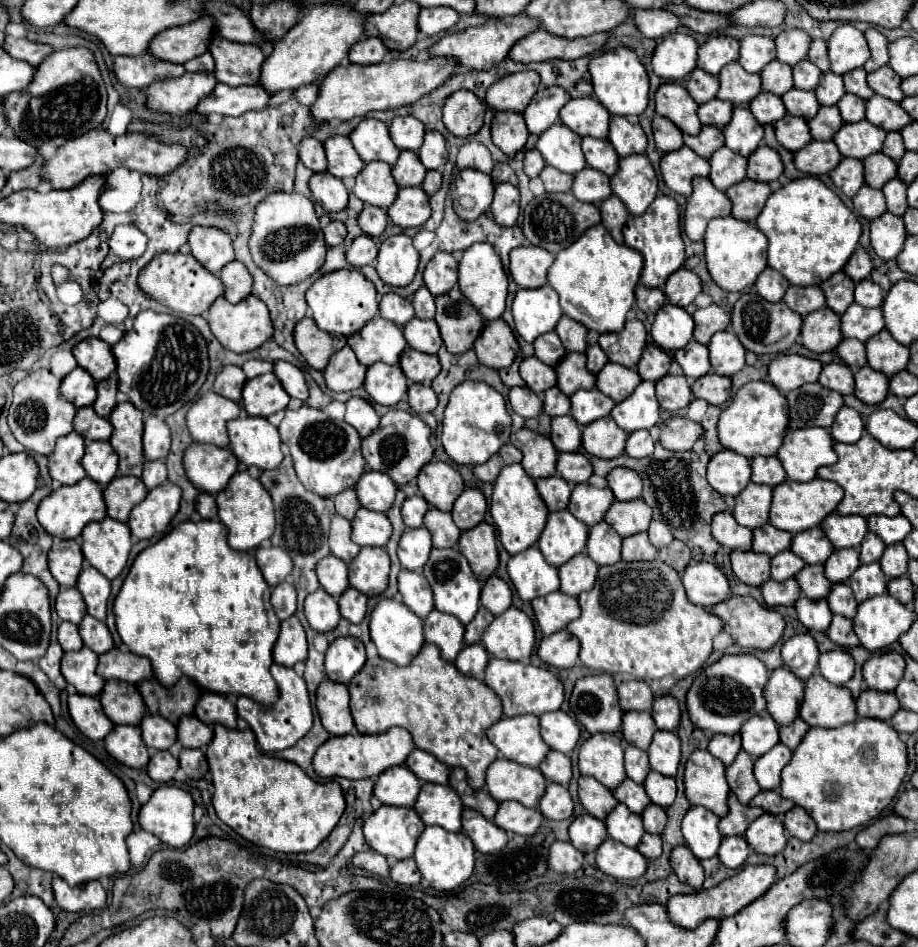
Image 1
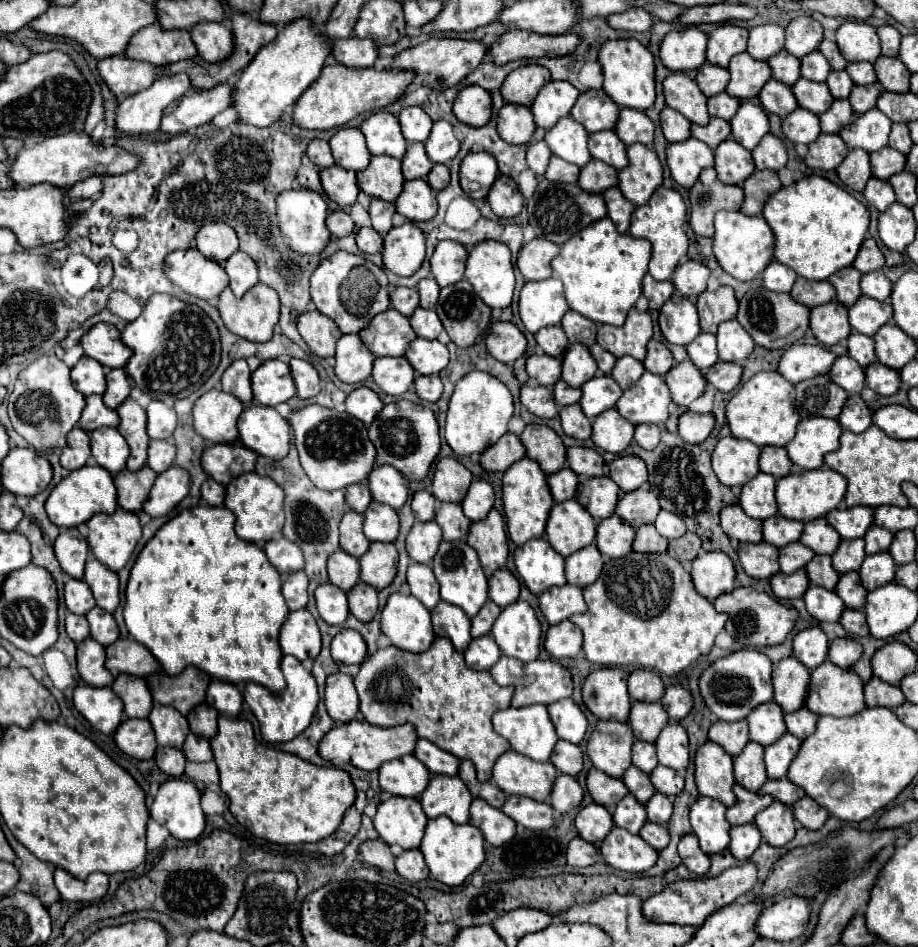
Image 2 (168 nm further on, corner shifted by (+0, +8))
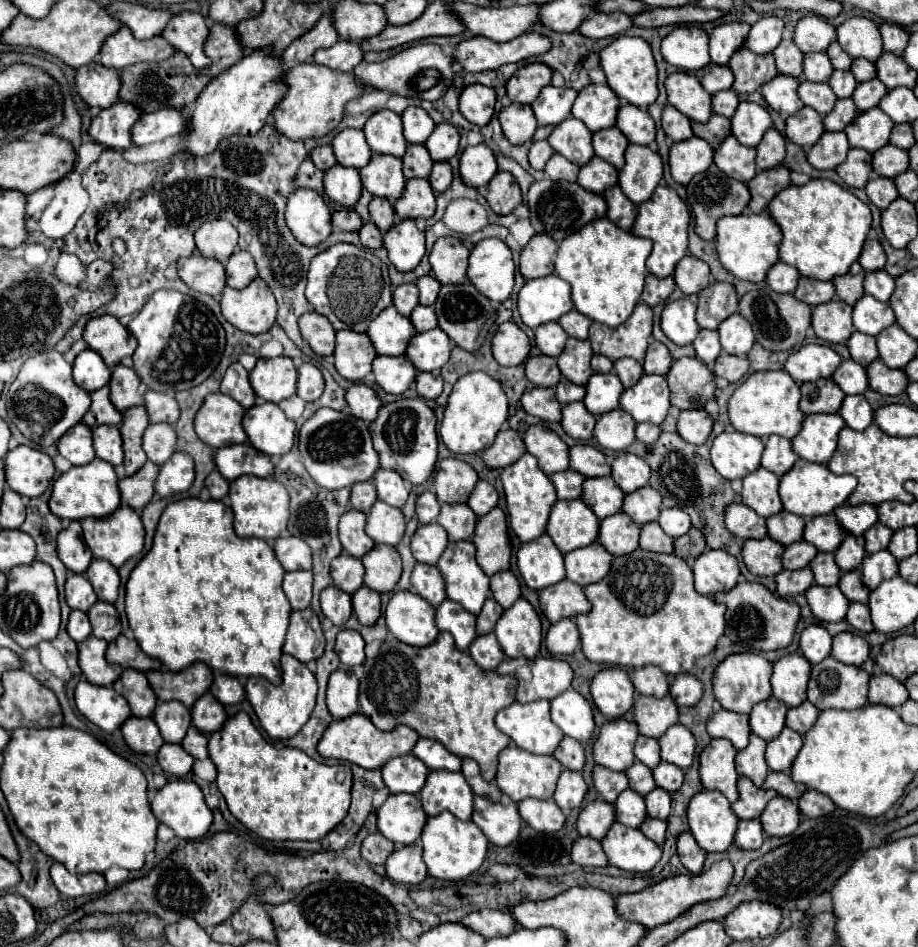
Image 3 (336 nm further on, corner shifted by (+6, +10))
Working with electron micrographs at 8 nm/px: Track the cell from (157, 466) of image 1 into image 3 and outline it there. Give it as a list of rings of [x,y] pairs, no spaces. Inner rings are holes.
[[[168,422],[150,424],[144,432],[144,452],[148,460],[162,466],[176,450],[176,430]]]

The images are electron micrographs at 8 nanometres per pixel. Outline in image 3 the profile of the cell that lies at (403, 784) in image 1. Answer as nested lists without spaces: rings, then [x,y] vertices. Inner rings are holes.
[[[412,754],[392,758],[382,766],[382,778],[390,792],[418,794],[426,782],[426,776],[428,768]]]

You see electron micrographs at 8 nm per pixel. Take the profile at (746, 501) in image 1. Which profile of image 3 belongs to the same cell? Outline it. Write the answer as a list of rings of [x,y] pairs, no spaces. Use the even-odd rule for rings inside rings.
[[[758,468],[756,472],[744,478],[742,502],[764,518],[774,516],[782,510],[778,484],[780,484],[780,478],[774,472],[768,472],[766,468]]]

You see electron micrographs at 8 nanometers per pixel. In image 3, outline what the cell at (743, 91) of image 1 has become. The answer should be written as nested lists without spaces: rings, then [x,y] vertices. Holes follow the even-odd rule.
[[[744,46],[730,58],[730,70],[736,76],[732,88],[738,94],[752,94],[778,74],[772,54],[760,56]]]

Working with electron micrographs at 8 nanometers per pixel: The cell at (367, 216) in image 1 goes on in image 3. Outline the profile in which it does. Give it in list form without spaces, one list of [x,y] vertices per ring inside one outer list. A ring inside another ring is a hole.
[[[374,198],[368,208],[370,208],[372,222],[386,234],[394,224],[394,208],[392,208],[392,204],[386,198]]]

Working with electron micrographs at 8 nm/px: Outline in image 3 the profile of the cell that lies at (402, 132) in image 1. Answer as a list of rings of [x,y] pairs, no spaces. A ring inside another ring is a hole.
[[[408,106],[402,114],[404,122],[404,136],[410,144],[424,144],[432,130],[436,128],[434,120],[428,116],[428,112],[420,106]]]

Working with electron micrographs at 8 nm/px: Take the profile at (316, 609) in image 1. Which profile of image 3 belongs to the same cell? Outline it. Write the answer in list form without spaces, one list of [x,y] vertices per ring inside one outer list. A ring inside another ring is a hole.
[[[328,586],[328,590],[322,592],[320,604],[324,616],[330,618],[336,626],[342,626],[352,616],[352,596],[336,586]]]

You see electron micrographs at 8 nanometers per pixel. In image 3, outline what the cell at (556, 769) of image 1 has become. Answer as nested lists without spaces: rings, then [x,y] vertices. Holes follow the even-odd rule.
[[[564,738],[554,752],[554,758],[568,770],[582,770],[584,766],[584,748],[574,738]]]

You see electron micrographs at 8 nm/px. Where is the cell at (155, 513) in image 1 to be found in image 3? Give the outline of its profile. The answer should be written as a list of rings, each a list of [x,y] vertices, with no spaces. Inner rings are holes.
[[[174,452],[172,458],[160,468],[156,480],[156,494],[174,496],[186,492],[194,482],[194,460],[186,452]]]

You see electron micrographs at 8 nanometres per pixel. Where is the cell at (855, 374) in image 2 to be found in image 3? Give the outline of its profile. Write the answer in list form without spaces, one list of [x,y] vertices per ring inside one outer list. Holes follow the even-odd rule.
[[[846,360],[840,364],[832,380],[844,390],[844,394],[864,394],[868,388],[868,376],[864,366],[856,364],[854,360]]]

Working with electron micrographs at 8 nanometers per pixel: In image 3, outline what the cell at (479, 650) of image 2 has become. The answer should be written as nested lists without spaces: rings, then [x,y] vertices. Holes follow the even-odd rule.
[[[494,632],[478,636],[476,642],[472,642],[468,652],[482,670],[496,670],[496,666],[504,660],[502,646],[498,644]]]

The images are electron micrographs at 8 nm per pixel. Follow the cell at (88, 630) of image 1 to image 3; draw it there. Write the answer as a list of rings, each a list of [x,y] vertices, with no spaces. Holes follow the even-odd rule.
[[[96,602],[88,610],[88,618],[92,622],[92,634],[96,638],[104,638],[106,642],[112,642],[122,632],[122,626],[118,622],[118,614],[116,614],[114,604]]]

